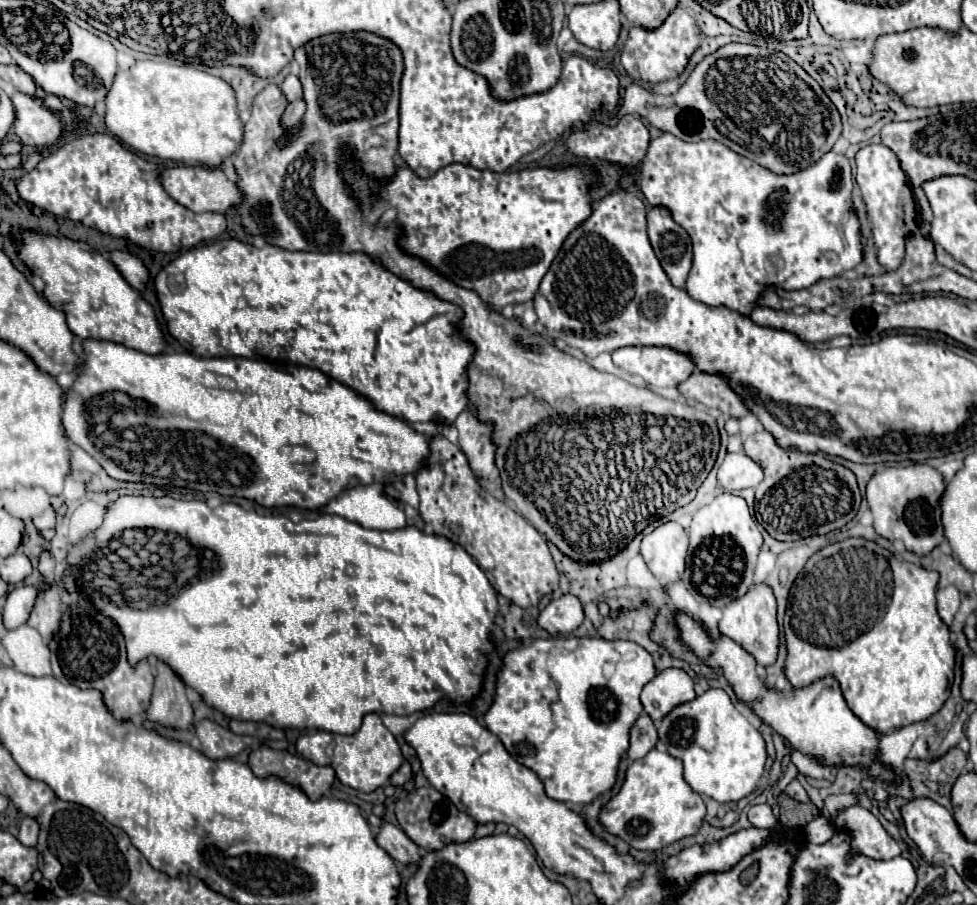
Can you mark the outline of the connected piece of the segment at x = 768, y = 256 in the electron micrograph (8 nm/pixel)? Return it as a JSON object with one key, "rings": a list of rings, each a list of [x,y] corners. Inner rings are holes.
{"rings":[[[664,132],[662,136],[654,138],[650,142],[650,148],[642,160],[642,170],[640,170],[640,188],[642,194],[646,196],[646,200],[652,206],[666,206],[672,212],[672,218],[690,234],[692,238],[692,248],[694,248],[694,262],[692,262],[692,270],[686,282],[686,292],[696,298],[702,304],[708,306],[728,306],[740,314],[750,314],[756,306],[756,300],[760,298],[762,290],[766,286],[782,286],[784,290],[800,290],[800,288],[808,288],[814,282],[822,280],[822,278],[834,278],[844,270],[852,270],[858,262],[862,262],[862,244],[860,244],[860,222],[852,210],[852,172],[850,172],[850,162],[844,154],[834,154],[828,152],[824,154],[824,158],[820,158],[820,162],[816,162],[816,166],[808,166],[806,170],[800,170],[800,174],[790,174],[790,176],[776,176],[772,174],[768,168],[752,162],[750,158],[744,158],[732,150],[728,150],[724,144],[716,142],[716,140],[700,140],[700,142],[684,142],[668,132]],[[776,194],[780,194],[782,198],[782,218],[778,220],[778,226],[766,222],[766,214],[770,210],[768,202],[776,198]]]}

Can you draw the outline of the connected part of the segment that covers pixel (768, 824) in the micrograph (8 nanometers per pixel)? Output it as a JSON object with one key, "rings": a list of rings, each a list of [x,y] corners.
{"rings":[[[756,804],[748,810],[748,820],[752,822],[752,826],[756,828],[772,828],[778,820],[772,816],[770,806],[766,804]]]}

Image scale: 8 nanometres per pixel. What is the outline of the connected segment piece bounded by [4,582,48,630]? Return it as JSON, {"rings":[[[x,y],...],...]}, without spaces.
{"rings":[[[38,582],[34,586],[16,586],[8,598],[6,598],[6,606],[4,606],[4,626],[8,626],[10,630],[24,624],[28,620],[28,614],[38,598],[38,594],[42,590],[46,590],[48,584]]]}

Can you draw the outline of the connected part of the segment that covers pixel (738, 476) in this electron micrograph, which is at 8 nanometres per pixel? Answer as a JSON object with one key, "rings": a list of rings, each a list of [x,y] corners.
{"rings":[[[732,452],[726,454],[724,462],[718,468],[718,484],[726,490],[744,490],[744,488],[756,488],[762,482],[764,474],[760,466],[748,458],[744,452]]]}

